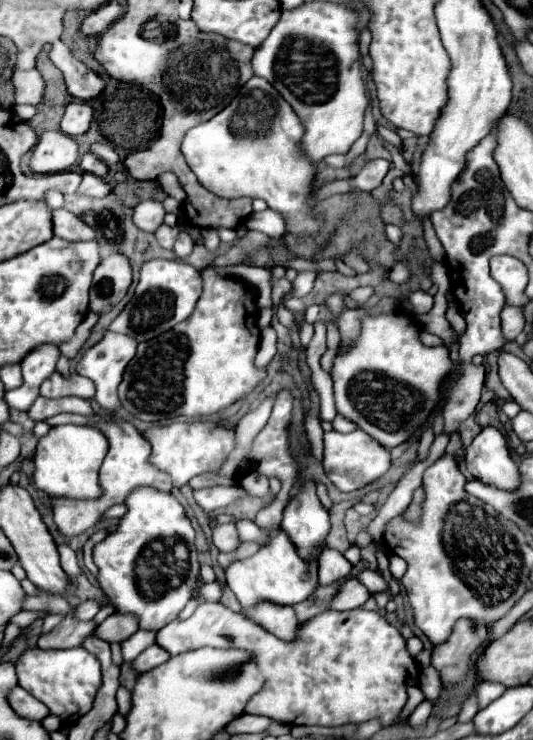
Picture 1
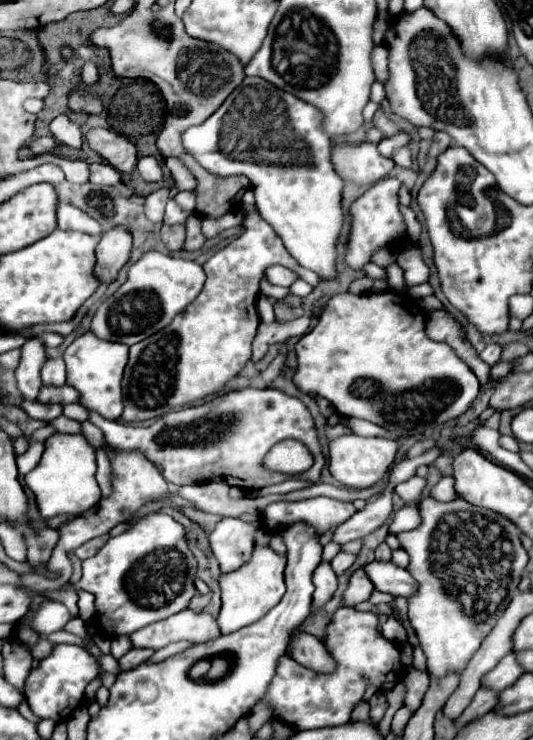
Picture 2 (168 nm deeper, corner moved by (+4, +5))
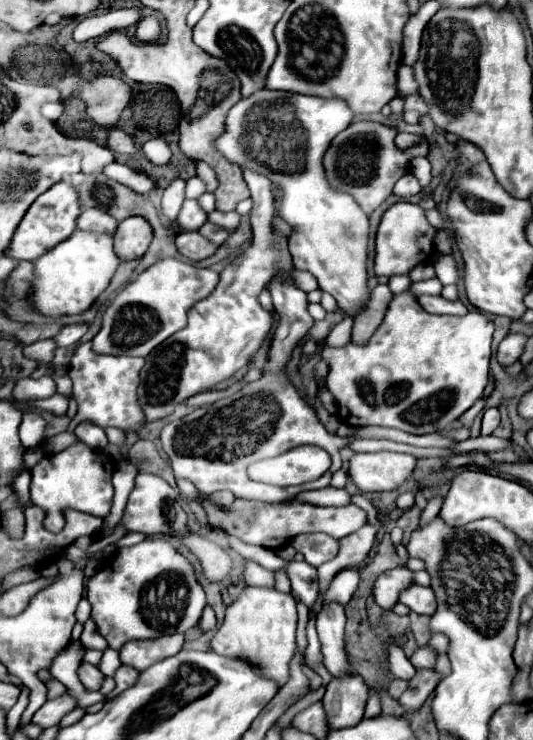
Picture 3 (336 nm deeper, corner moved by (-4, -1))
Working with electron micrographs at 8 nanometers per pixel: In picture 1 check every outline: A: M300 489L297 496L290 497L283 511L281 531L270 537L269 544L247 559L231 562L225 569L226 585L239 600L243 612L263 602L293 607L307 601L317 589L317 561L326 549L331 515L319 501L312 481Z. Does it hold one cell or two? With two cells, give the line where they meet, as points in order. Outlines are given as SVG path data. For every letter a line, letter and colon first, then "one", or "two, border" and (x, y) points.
A: two, border (281, 531), (286, 535), (298, 555), (306, 562), (316, 562)

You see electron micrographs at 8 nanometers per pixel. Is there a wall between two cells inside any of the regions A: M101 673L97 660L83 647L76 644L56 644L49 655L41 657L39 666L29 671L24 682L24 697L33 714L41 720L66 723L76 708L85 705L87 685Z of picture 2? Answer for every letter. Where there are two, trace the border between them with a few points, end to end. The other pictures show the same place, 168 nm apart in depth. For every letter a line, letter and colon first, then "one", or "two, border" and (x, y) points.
A: one

